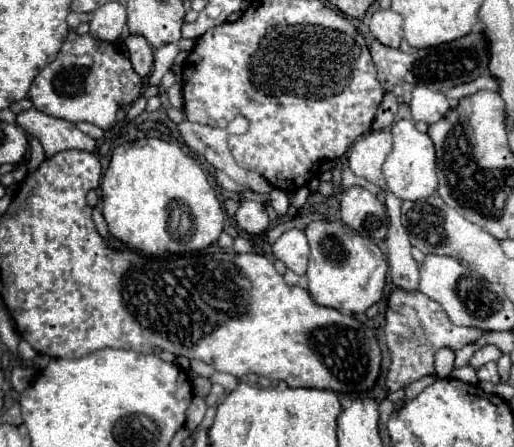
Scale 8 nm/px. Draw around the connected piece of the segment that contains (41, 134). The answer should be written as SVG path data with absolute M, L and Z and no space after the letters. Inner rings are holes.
M29 108L17 114L17 126L21 126L27 134L35 136L45 150L45 156L53 156L61 150L95 150L95 140L83 134L75 124L47 116L37 108Z

